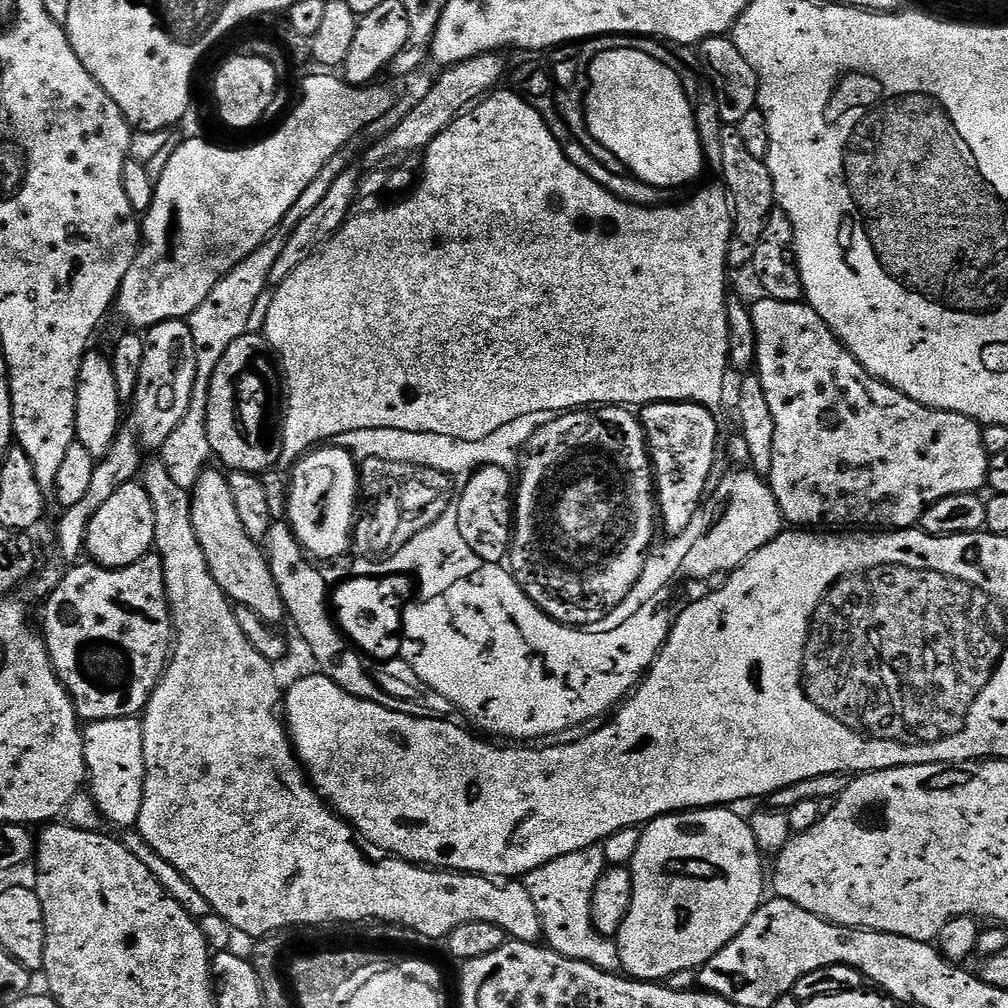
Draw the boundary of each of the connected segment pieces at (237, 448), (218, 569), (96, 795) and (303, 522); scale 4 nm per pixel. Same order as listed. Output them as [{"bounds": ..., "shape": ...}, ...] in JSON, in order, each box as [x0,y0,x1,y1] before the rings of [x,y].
[{"bounds":[208,334,285,472],"shape":[[[249,334],[233,342],[230,350],[222,354],[218,370],[210,382],[208,399],[208,441],[213,457],[225,464],[225,469],[234,472],[271,472],[281,463],[284,454],[284,414],[285,401],[282,399],[282,372],[278,367],[278,357],[268,341],[260,334]]]},{"bounds":[190,470,286,626],"shape":[[[205,470],[190,489],[194,530],[198,534],[202,554],[206,554],[208,559],[210,574],[214,574],[214,582],[222,586],[233,605],[252,611],[265,625],[277,626],[286,620],[286,609],[265,549],[252,540],[242,522],[238,522],[238,510],[234,506],[234,493],[230,491],[227,475],[223,471],[212,471]]]},{"bounds":[84,717,145,830],"shape":[[[139,717],[91,721],[84,729],[84,761],[88,768],[88,792],[101,817],[122,830],[140,821],[145,786],[144,724]]]},{"bounds":[287,446,360,559],"shape":[[[324,446],[301,457],[293,467],[287,519],[301,547],[315,559],[340,552],[347,539],[352,488],[359,484],[360,477],[356,463],[357,459],[349,450]]]}]

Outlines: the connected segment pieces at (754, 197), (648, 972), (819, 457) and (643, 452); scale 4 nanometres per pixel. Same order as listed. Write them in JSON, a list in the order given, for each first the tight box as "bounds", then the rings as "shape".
[{"bounds":[718,127,777,269],"shape":[[[721,127],[722,134],[722,162],[718,165],[718,172],[724,175],[722,181],[726,189],[734,213],[732,221],[732,241],[728,243],[728,267],[747,269],[754,258],[754,250],[762,238],[762,230],[766,230],[766,222],[770,214],[777,207],[776,191],[772,175],[765,161],[754,158],[750,150],[746,150],[746,142],[742,142],[739,127]]]},{"bounds":[615,806,766,982],"shape":[[[728,806],[719,808],[698,808],[690,812],[677,812],[666,816],[659,816],[656,820],[651,820],[641,831],[638,850],[634,850],[634,858],[631,862],[632,870],[632,901],[630,910],[620,927],[619,936],[615,937],[616,949],[620,955],[620,967],[633,980],[642,980],[645,982],[664,982],[667,976],[676,976],[679,972],[688,972],[703,968],[704,963],[718,950],[722,950],[733,938],[754,918],[754,914],[760,909],[761,904],[766,899],[766,868],[764,872],[764,860],[758,842],[754,842],[752,825],[747,819],[744,820]]]},{"bounds":[751,298,990,530],"shape":[[[760,298],[757,304],[751,305],[752,321],[754,322],[754,334],[756,335],[756,363],[754,365],[755,375],[760,377],[762,382],[762,394],[766,394],[766,402],[770,405],[770,415],[774,417],[774,466],[770,466],[766,482],[772,488],[774,498],[780,507],[780,513],[784,515],[785,521],[792,526],[855,526],[860,530],[907,530],[917,527],[922,518],[922,514],[930,506],[934,506],[934,502],[938,502],[942,498],[950,498],[950,494],[970,494],[971,492],[979,493],[980,487],[983,489],[988,482],[988,462],[990,457],[986,454],[986,446],[982,446],[982,434],[980,433],[981,425],[976,421],[966,418],[962,414],[954,414],[946,410],[938,410],[937,408],[927,408],[918,402],[914,402],[914,398],[906,398],[906,394],[902,394],[898,390],[894,390],[888,384],[876,379],[863,368],[860,361],[855,360],[849,354],[842,341],[828,328],[828,323],[822,319],[811,304],[807,302],[778,302],[777,300],[769,300]]]},{"bounds":[506,406,658,628],"shape":[[[600,406],[595,410],[573,410],[560,415],[560,424],[564,424],[564,432],[560,432],[556,440],[548,440],[552,448],[544,448],[544,456],[536,456],[536,460],[526,460],[520,480],[518,476],[518,487],[514,492],[514,527],[506,564],[526,596],[549,618],[568,627],[592,628],[601,625],[598,623],[627,600],[632,590],[637,589],[641,576],[645,574],[644,563],[650,556],[648,547],[652,544],[652,535],[656,528],[658,532],[658,502],[650,502],[654,469],[644,425],[640,423],[637,413],[627,407]]]}]

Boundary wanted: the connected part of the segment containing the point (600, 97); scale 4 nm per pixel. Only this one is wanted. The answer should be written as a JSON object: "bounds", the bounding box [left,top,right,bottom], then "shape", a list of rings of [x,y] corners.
{"bounds":[584,47,706,190],"shape":[[[643,47],[638,50],[606,50],[592,60],[586,73],[584,117],[588,120],[592,137],[618,157],[641,184],[651,184],[661,190],[676,188],[698,179],[706,169],[702,142],[696,129],[696,113],[692,111],[678,74],[658,58],[650,58]]]}

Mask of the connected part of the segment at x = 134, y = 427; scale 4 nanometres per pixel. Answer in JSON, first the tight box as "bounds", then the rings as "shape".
{"bounds":[56,319,195,561],"shape":[[[187,319],[167,320],[147,329],[142,370],[138,374],[136,392],[130,401],[132,417],[129,420],[127,417],[126,426],[121,427],[107,456],[97,459],[94,479],[90,481],[86,498],[82,498],[78,506],[70,506],[59,513],[61,516],[60,525],[56,528],[56,540],[60,543],[62,559],[75,561],[75,556],[85,551],[90,518],[94,518],[102,502],[114,498],[119,488],[133,483],[141,475],[146,463],[144,448],[158,450],[166,442],[166,438],[174,434],[174,426],[182,422],[190,406],[195,373],[194,338],[190,334]]]}

